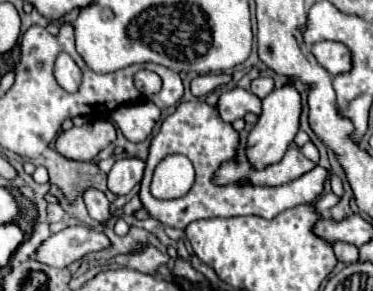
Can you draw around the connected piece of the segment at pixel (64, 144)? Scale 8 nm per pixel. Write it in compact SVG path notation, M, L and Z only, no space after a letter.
M99 119L85 123L81 127L71 127L69 131L61 131L57 137L57 151L77 161L91 161L101 149L109 147L117 137L115 125Z

